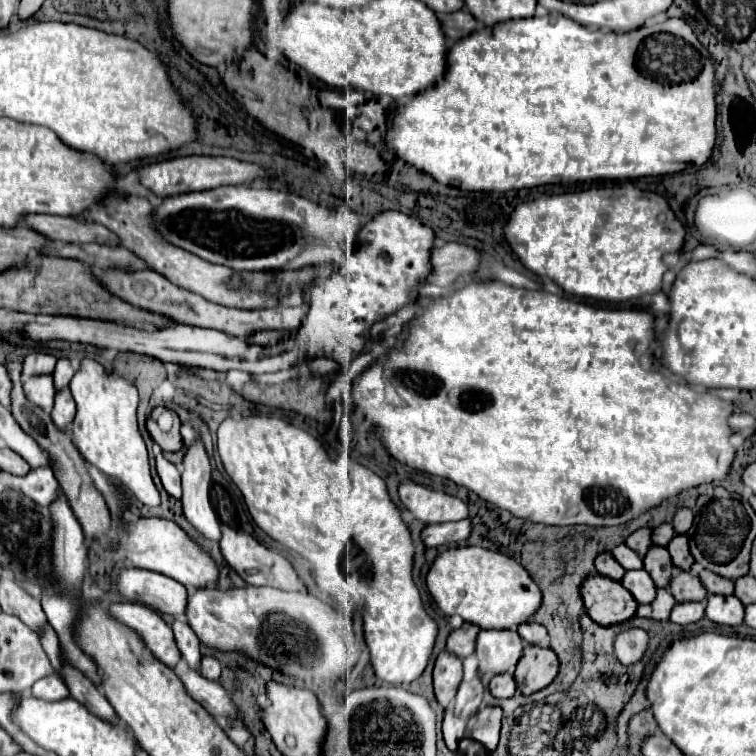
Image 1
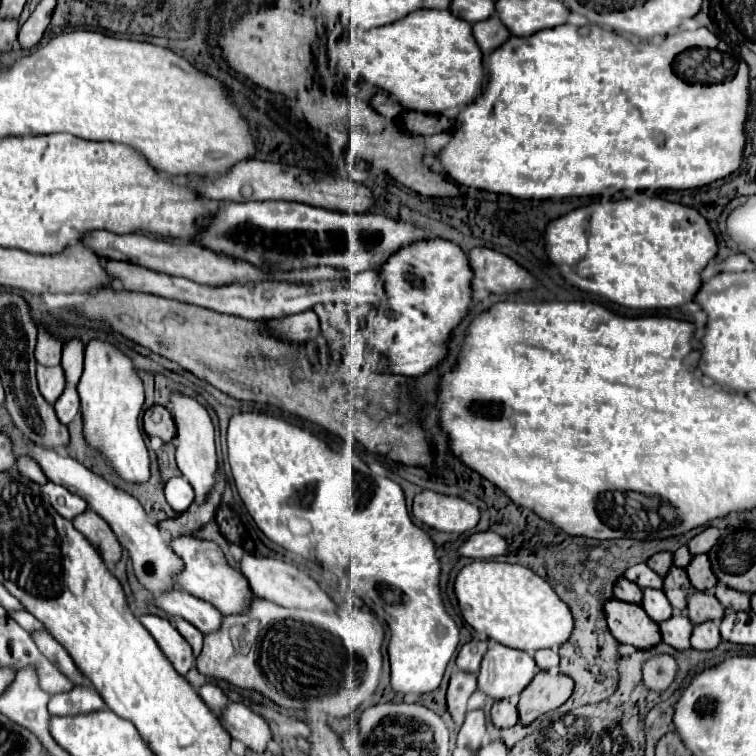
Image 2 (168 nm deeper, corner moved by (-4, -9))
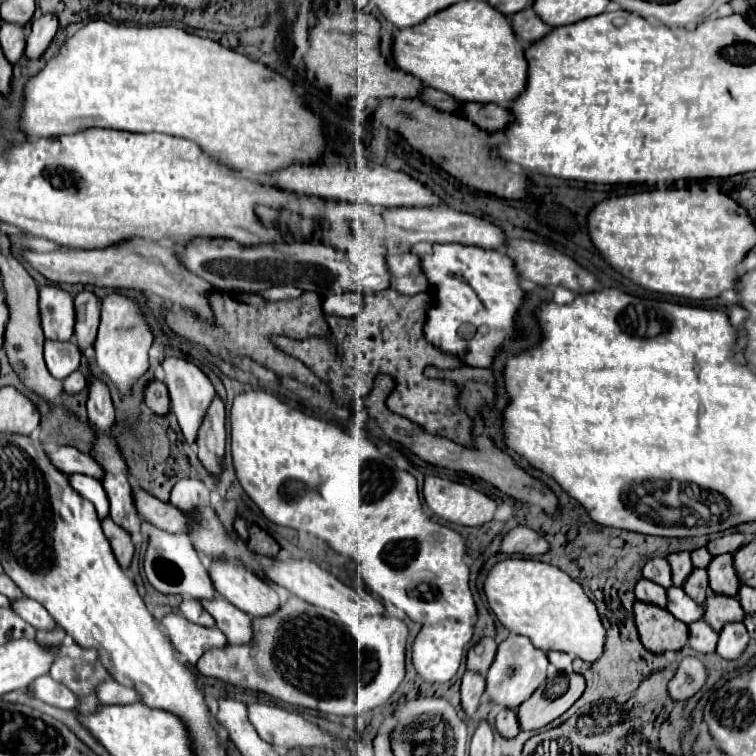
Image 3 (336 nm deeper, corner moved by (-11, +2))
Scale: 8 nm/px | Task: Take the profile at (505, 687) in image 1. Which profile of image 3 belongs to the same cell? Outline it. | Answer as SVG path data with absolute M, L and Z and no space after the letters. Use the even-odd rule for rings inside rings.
M502 709L502 711L498 713L498 717L496 717L496 729L498 729L498 733L500 733L502 737L506 737L506 739L516 737L518 731L520 731L520 725L518 725L518 721L516 721L516 713L510 711L510 709Z

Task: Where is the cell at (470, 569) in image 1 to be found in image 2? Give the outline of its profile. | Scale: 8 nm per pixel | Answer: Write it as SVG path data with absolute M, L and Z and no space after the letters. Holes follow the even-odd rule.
M475 560L461 568L453 592L463 620L487 638L533 654L539 648L559 648L573 628L571 612L553 588L525 566Z

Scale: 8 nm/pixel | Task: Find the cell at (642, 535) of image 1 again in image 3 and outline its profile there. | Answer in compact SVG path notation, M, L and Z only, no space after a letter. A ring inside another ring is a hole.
M688 551L672 553L672 555L668 555L668 563L672 567L672 581L674 581L674 585L676 587L682 587L684 581L688 579L688 575L694 569L694 565L690 561L690 553Z

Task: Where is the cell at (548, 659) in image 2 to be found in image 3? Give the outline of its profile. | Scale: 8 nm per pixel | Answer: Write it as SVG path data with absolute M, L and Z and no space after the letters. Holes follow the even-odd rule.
M550 651L548 653L548 661L558 669L558 671L568 671L570 667L572 667L572 657L570 655L566 655L566 653L560 653L560 651Z

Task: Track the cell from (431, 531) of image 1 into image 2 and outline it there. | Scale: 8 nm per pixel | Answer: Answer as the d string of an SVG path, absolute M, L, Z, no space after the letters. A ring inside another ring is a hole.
M487 530L487 532L471 534L465 542L461 542L457 552L459 556L467 556L467 558L493 558L505 554L507 544L499 534Z

